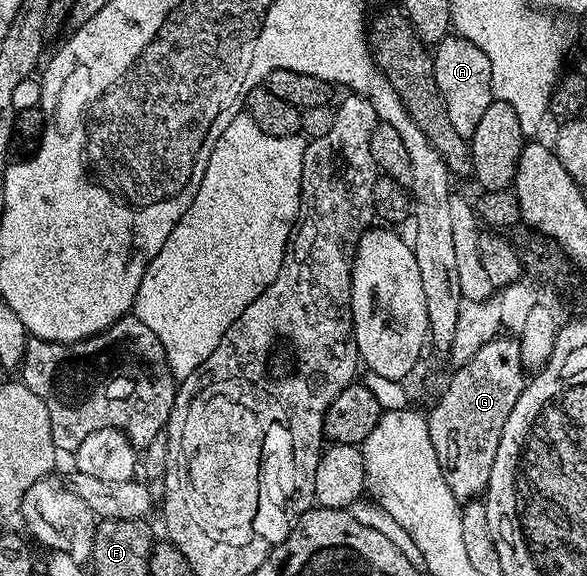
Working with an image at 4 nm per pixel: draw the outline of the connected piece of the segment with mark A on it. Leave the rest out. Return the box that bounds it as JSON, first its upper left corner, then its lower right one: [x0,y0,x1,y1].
[431,33,494,139]

